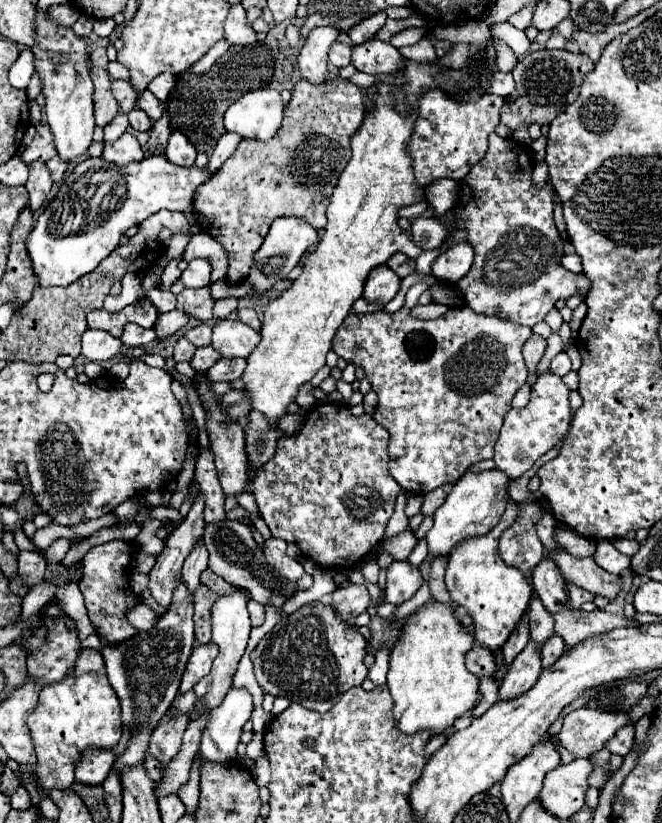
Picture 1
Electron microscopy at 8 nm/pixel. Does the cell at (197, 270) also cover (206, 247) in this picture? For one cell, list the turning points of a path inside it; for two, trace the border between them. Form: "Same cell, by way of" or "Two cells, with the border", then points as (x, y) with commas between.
Two cells, with the border (188, 262), (192, 261), (192, 259), (195, 258), (209, 259), (210, 263), (212, 264), (211, 280), (213, 282)

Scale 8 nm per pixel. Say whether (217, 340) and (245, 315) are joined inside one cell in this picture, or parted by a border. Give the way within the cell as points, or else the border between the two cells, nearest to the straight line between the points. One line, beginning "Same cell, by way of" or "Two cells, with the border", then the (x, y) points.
Two cells, with the border (238, 319), (242, 321), (242, 323), (245, 323), (246, 325), (252, 327), (252, 329), (259, 331)

